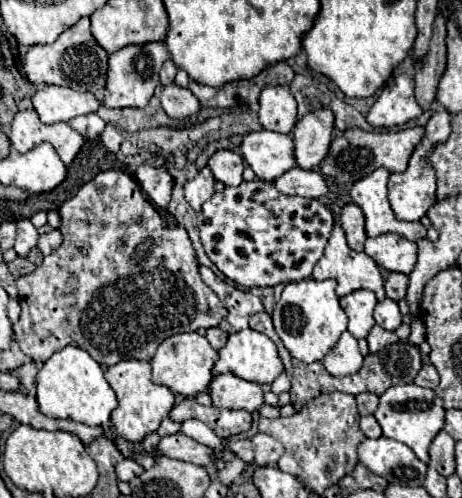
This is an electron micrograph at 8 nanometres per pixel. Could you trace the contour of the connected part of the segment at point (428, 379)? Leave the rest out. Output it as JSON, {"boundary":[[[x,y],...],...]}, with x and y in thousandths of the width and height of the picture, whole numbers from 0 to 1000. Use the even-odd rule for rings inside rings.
{"boundary":[[[916,731],[903,759],[898,759],[898,771],[907,775],[920,775],[920,779],[946,779],[950,771],[950,751],[942,743],[937,731]]]}

